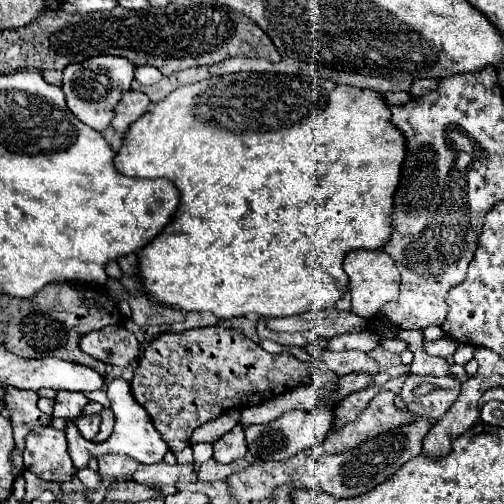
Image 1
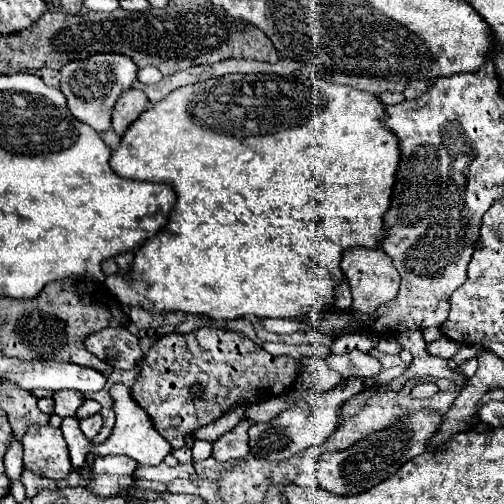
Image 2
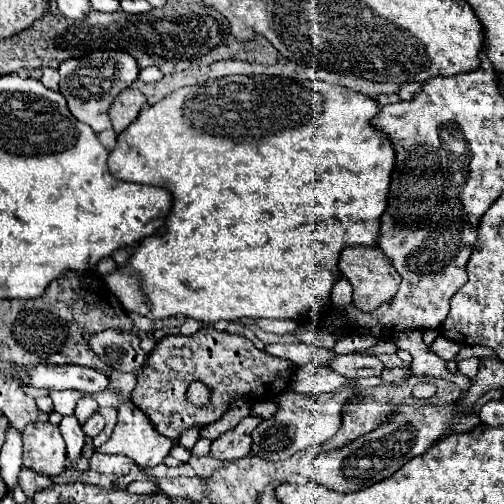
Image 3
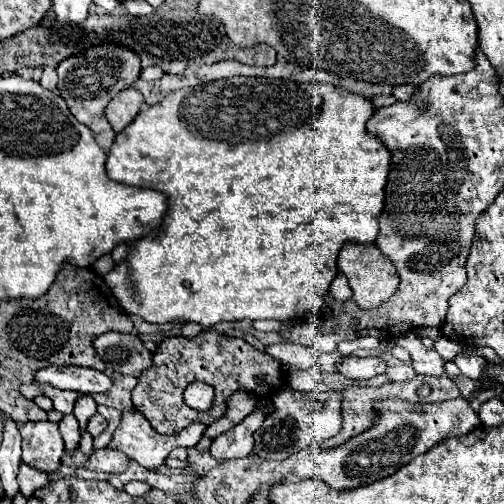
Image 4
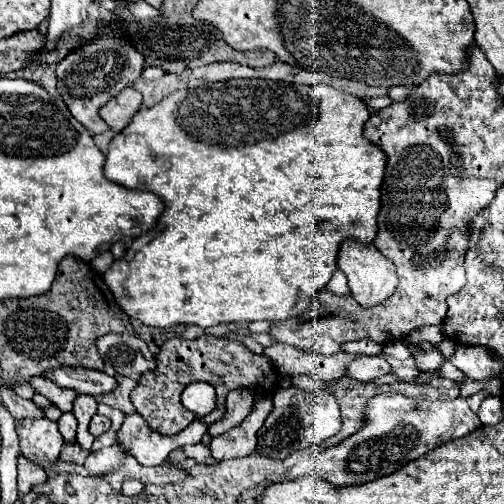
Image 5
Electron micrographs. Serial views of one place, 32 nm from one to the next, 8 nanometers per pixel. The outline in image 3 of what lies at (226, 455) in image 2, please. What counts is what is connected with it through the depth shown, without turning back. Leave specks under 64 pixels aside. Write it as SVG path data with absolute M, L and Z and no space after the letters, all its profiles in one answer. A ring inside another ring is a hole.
M246 416L234 430L224 432L220 438L216 438L212 442L212 452L210 454L214 458L222 460L222 462L244 458L250 452L250 446L252 446L250 432L256 424L260 424L260 418Z

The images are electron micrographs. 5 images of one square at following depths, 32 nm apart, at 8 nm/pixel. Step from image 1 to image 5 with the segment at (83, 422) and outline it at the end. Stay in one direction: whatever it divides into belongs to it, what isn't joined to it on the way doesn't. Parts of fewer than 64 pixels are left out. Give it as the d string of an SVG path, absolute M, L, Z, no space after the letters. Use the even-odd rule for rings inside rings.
M96 414L96 416L90 420L90 428L88 428L88 430L90 430L92 436L100 436L100 434L104 434L104 432L108 430L108 424L110 424L108 418Z

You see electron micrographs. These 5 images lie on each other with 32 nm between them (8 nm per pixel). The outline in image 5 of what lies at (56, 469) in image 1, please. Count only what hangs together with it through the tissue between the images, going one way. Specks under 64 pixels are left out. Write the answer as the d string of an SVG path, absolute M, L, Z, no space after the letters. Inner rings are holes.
M40 418L40 420L20 420L16 422L16 432L20 436L22 456L40 468L50 468L60 458L64 438L58 432L58 424Z

